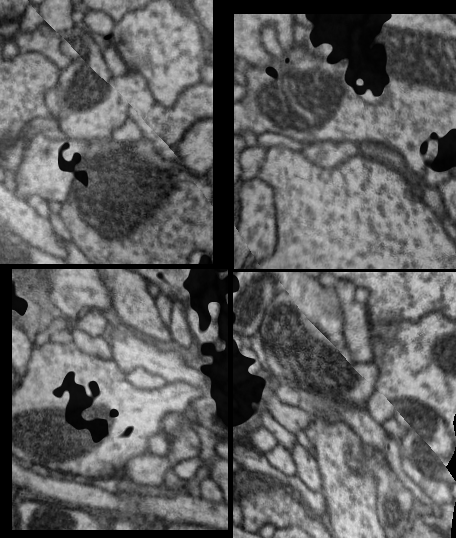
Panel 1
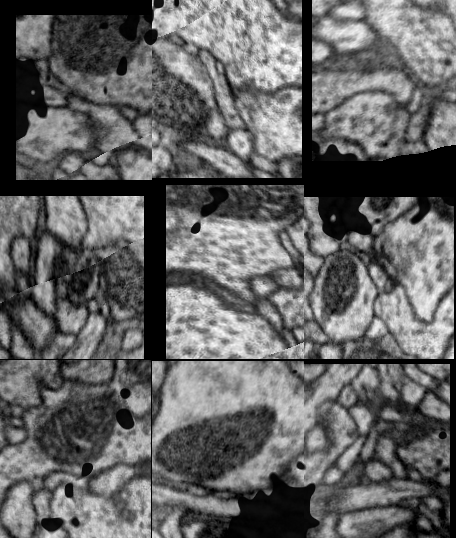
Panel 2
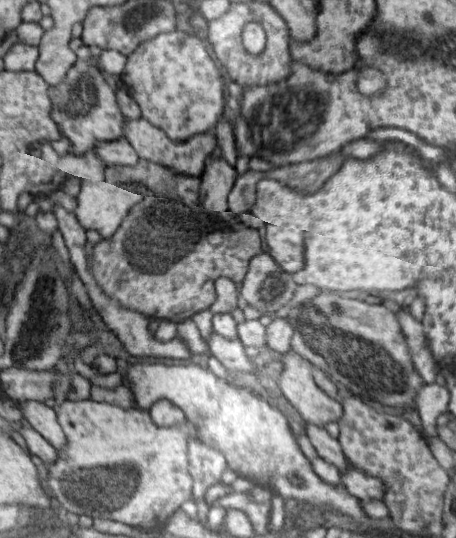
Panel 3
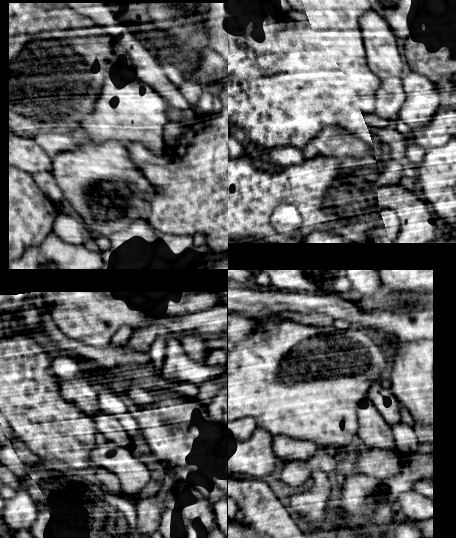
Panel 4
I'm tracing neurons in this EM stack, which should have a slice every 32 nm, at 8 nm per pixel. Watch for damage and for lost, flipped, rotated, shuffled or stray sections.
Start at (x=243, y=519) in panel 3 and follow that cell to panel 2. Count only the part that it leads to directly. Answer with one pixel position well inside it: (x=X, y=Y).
(x=378, y=472)

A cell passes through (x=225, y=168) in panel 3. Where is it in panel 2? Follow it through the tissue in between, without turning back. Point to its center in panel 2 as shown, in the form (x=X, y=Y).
(x=18, y=516)

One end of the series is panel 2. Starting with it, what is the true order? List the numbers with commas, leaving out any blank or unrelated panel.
2, 1, 4, 3

